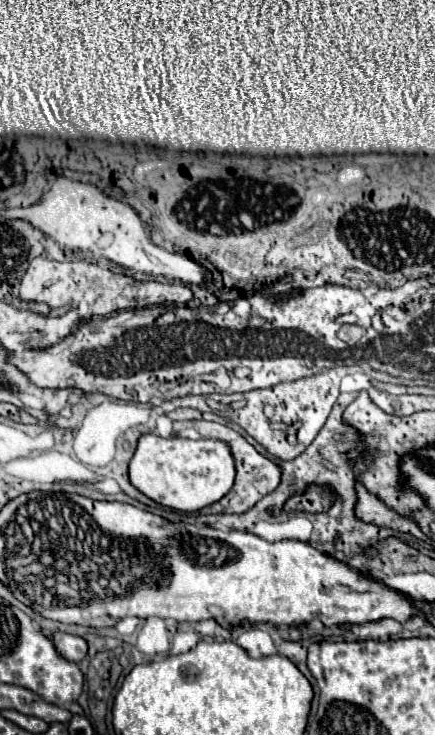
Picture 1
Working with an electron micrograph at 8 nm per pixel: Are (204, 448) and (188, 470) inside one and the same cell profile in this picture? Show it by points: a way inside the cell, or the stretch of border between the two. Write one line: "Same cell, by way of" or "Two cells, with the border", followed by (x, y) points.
Same cell, by way of (192, 454)

